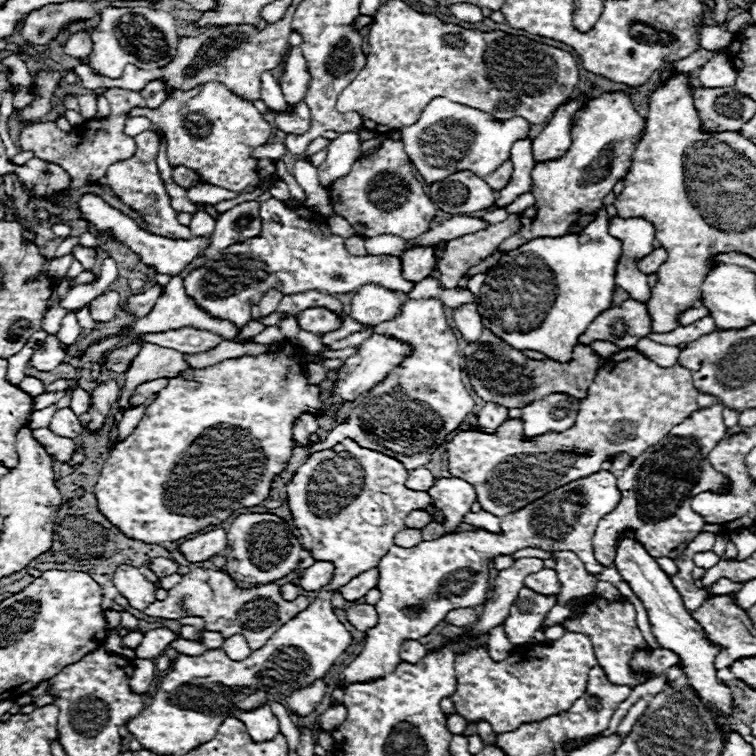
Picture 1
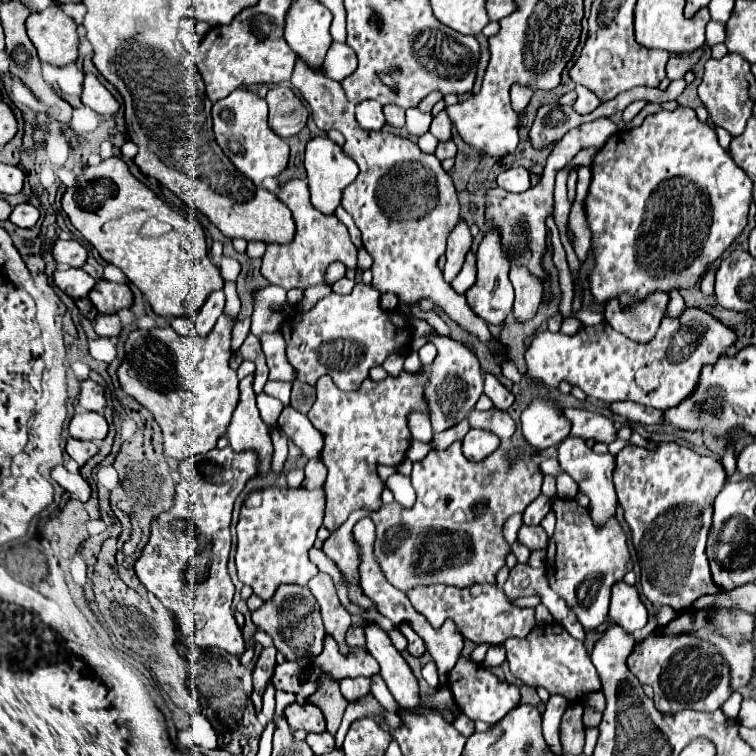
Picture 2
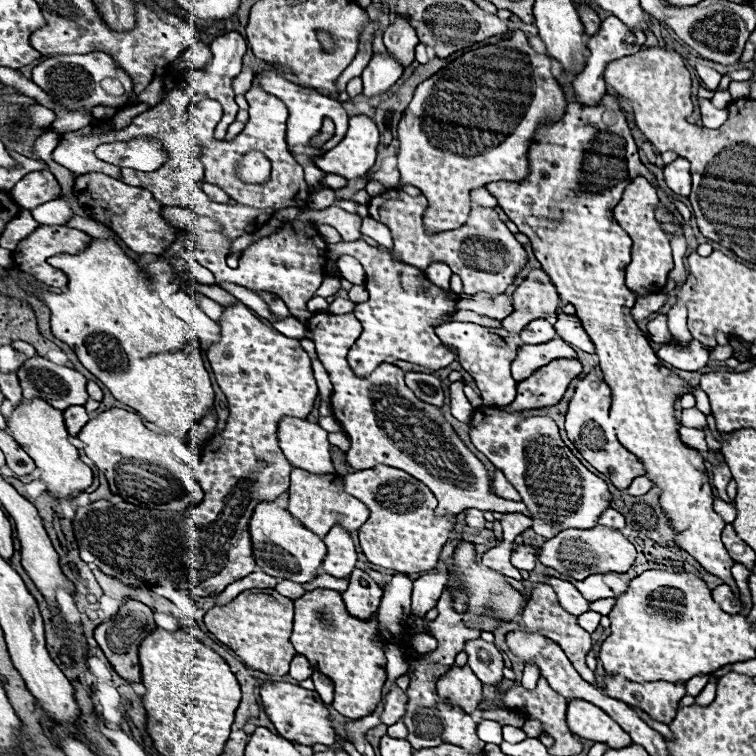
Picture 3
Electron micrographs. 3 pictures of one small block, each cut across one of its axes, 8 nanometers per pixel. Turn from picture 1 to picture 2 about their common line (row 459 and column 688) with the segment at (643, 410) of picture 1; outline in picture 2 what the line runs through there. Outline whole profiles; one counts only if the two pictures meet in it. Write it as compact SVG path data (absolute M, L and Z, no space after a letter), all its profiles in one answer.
M654 442L654 450L642 446L624 446L616 456L614 486L624 508L624 520L632 532L632 544L640 564L642 594L654 606L670 606L682 612L704 594L716 594L718 588L712 582L708 558L706 558L706 532L712 520L712 504L724 484L722 462L714 456L700 456L690 448L678 446L676 442Z

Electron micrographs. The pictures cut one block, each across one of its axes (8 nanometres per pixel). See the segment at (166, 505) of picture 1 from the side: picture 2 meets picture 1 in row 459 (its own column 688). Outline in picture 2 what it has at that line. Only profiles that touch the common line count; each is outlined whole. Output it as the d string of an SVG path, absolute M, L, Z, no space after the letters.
M678 108L674 112L662 110L658 114L646 116L642 126L638 126L638 128L616 132L598 150L590 170L592 170L592 182L590 182L588 196L584 200L584 210L586 210L588 228L592 232L592 256L594 256L594 266L588 272L588 292L592 294L596 304L608 304L610 300L616 298L616 300L620 300L624 310L630 310L636 304L644 302L652 292L658 292L658 290L672 292L674 288L676 290L692 288L706 274L708 266L712 262L716 262L728 250L728 246L734 242L734 238L746 228L748 208L752 204L752 180L748 176L744 176L744 170L738 164L734 164L732 156L718 144L714 128L708 122L700 122L692 108Z

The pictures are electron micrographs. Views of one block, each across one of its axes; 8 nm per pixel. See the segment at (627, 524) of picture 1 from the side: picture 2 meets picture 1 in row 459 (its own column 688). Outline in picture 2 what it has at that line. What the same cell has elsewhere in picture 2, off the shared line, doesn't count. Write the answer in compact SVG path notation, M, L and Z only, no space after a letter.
M652 632L646 640L638 642L630 654L630 672L642 682L654 688L656 708L664 714L682 708L698 712L714 712L730 696L728 666L720 660L716 648L708 644L700 634L666 636Z

